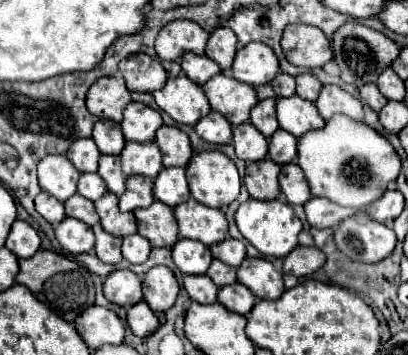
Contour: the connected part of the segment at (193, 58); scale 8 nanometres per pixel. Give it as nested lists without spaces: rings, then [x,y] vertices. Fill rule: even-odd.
[[[186,53],[182,57],[182,71],[186,73],[186,77],[190,77],[198,85],[204,85],[210,77],[222,73],[220,65],[214,63],[210,57],[194,55],[194,53]]]

